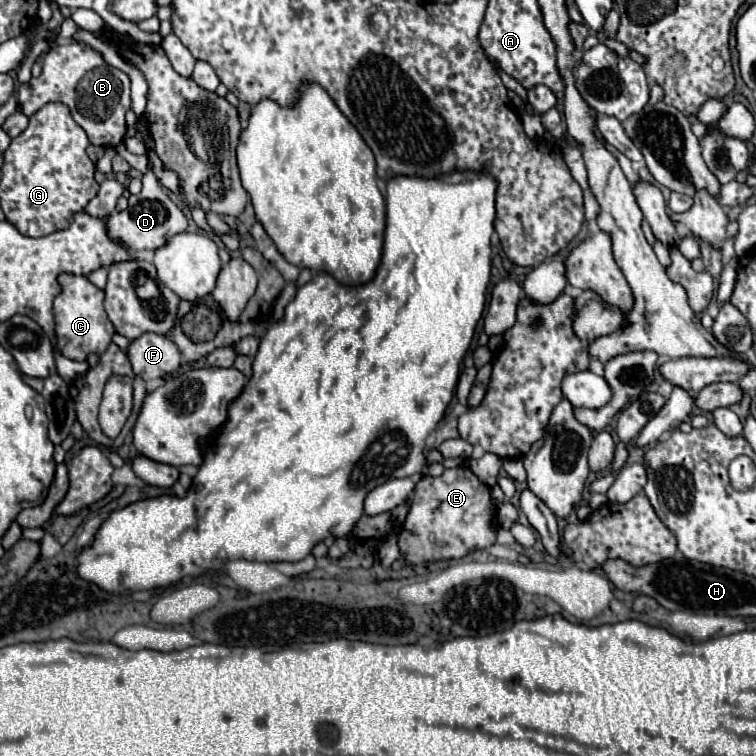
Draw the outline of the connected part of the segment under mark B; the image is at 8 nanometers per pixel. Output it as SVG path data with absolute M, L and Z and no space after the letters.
M82 43L52 45L42 61L42 73L18 89L18 103L22 113L34 115L50 101L66 103L76 123L86 131L92 145L114 147L124 139L124 113L130 109L130 79L124 71L110 67L94 49Z

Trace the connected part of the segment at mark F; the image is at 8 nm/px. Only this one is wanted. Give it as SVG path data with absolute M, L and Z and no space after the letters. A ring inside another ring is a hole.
M142 333L142 337L130 341L128 359L132 369L142 379L156 379L172 373L180 367L180 349L168 335Z

